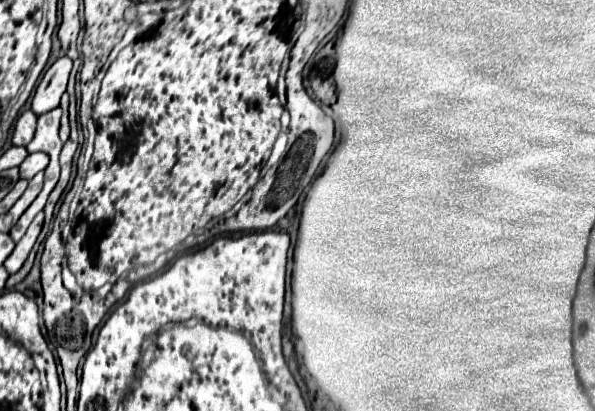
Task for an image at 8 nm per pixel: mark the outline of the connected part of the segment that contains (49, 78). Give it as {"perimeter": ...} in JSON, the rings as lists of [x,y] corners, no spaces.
{"perimeter":[[[68,56],[58,58],[46,70],[46,74],[40,80],[40,84],[36,88],[36,94],[32,98],[32,112],[36,116],[46,114],[46,112],[54,110],[60,104],[60,96],[66,92],[70,70],[72,70],[72,60]]]}

